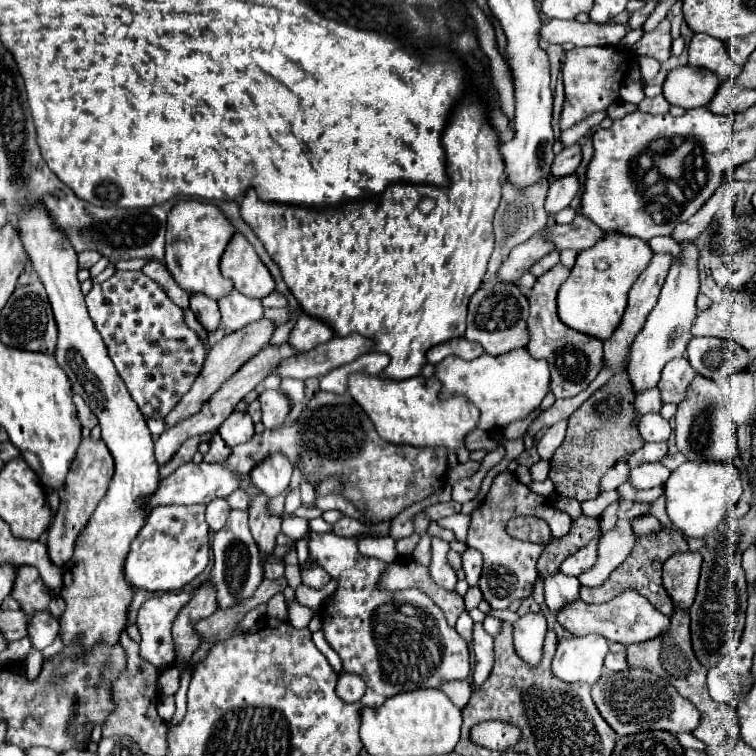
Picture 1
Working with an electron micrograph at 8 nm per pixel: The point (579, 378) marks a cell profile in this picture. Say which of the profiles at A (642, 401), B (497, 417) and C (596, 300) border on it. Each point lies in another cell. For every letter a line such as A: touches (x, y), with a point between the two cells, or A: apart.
A: apart
B: touches (547, 365)
C: touches (564, 322)

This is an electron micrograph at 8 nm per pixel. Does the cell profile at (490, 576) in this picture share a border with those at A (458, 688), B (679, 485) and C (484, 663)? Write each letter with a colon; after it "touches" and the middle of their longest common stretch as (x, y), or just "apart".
A: apart
B: apart
C: apart

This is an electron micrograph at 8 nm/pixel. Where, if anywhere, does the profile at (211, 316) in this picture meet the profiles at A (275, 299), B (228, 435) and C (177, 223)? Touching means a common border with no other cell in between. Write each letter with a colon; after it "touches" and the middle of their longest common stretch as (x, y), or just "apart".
A: apart
B: apart
C: touches (205, 294)

